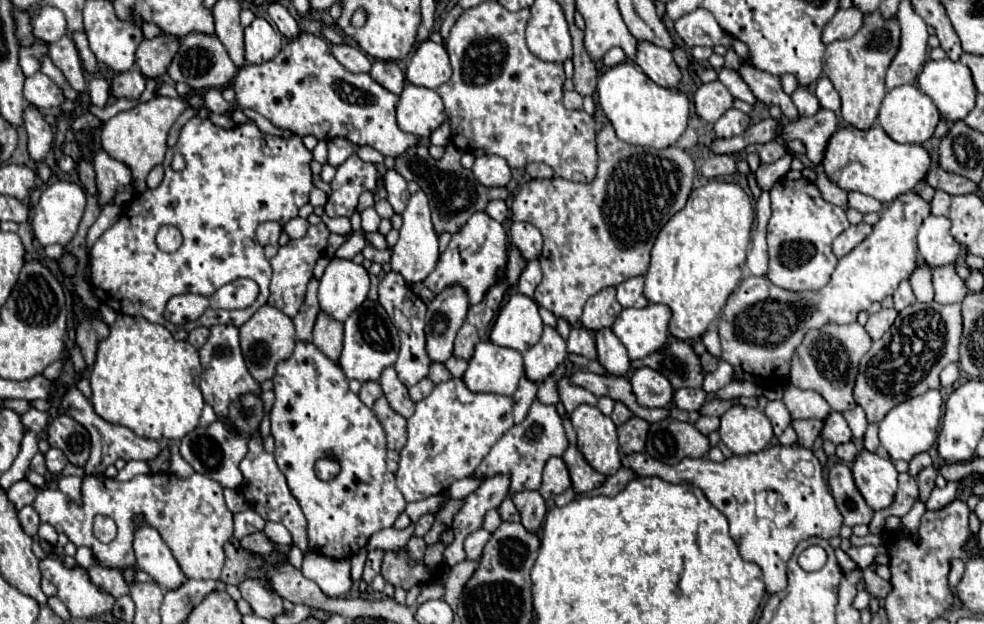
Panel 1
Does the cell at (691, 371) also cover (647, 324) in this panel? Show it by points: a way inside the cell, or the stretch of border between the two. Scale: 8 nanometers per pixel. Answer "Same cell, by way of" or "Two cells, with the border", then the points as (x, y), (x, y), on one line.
Two cells, with the border (632, 362), (636, 360), (643, 360), (645, 359), (645, 357), (651, 356), (653, 353), (660, 351), (666, 344), (668, 344), (670, 339)

